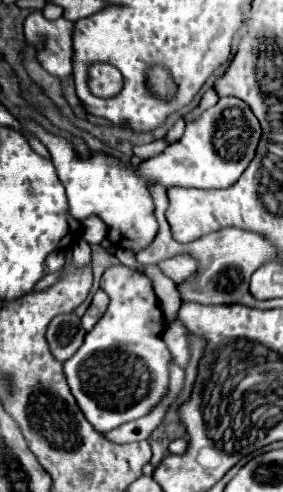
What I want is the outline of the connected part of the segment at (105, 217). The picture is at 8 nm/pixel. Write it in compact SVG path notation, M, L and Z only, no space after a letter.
M233 96L219 98L219 102L205 110L197 120L187 122L187 132L177 144L167 146L159 156L145 160L135 170L125 168L121 160L107 154L93 154L87 160L79 160L69 140L53 136L33 122L21 124L47 146L59 180L67 188L69 214L77 220L97 214L107 224L111 244L117 248L131 249L134 253L145 248L145 244L149 244L157 234L157 222L153 216L155 206L149 194L151 184L161 182L165 188L191 186L203 190L229 188L253 160L261 138L261 126L251 108Z

